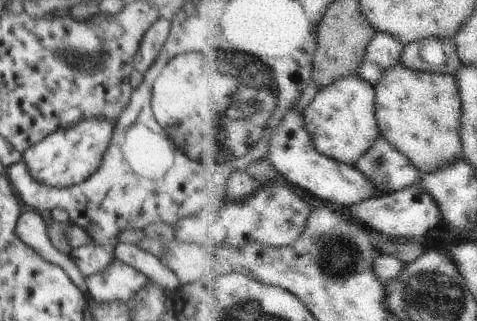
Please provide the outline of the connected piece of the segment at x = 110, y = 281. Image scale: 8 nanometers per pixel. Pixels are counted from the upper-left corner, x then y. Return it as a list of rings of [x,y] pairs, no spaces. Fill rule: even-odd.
[[[116,259],[102,273],[86,278],[90,303],[122,301],[128,303],[148,284],[149,278],[136,269],[126,268]]]

